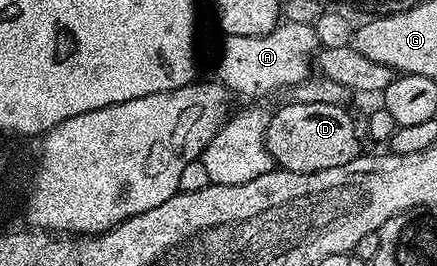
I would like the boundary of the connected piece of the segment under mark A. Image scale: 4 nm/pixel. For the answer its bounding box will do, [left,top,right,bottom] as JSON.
[214,20,320,97]

